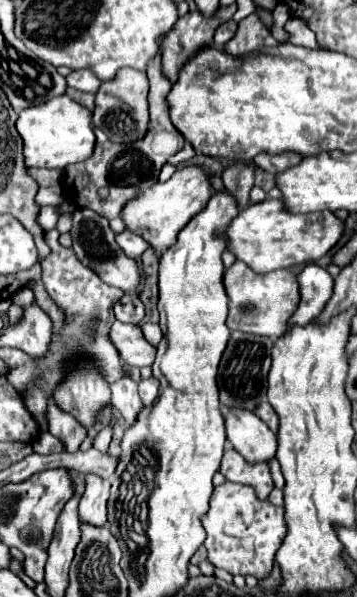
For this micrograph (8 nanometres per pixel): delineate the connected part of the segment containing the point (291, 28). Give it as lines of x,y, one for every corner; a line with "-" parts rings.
289,18
287,24
285,24
285,30
289,34
289,38
287,38
289,44
295,44
295,46
299,44
299,46
307,46
307,48
315,48
317,46
313,30
309,30
301,20

